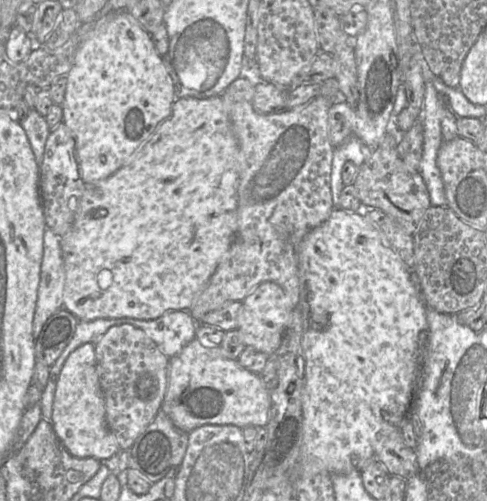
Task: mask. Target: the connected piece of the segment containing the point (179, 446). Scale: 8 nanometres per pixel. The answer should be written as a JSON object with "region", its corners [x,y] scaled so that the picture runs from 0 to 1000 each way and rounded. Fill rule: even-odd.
{"region":[[[329,818],[302,854],[265,896],[263,934],[281,940],[308,964],[331,958],[351,938],[370,930],[386,888],[386,864],[363,854]]]}

